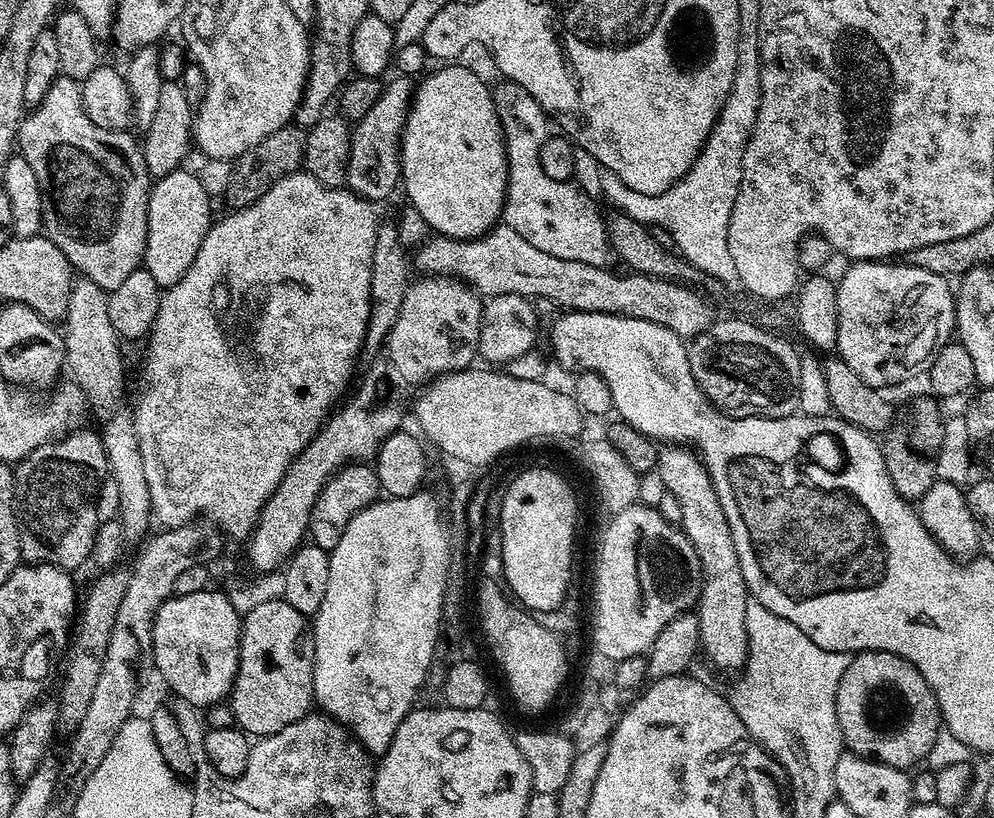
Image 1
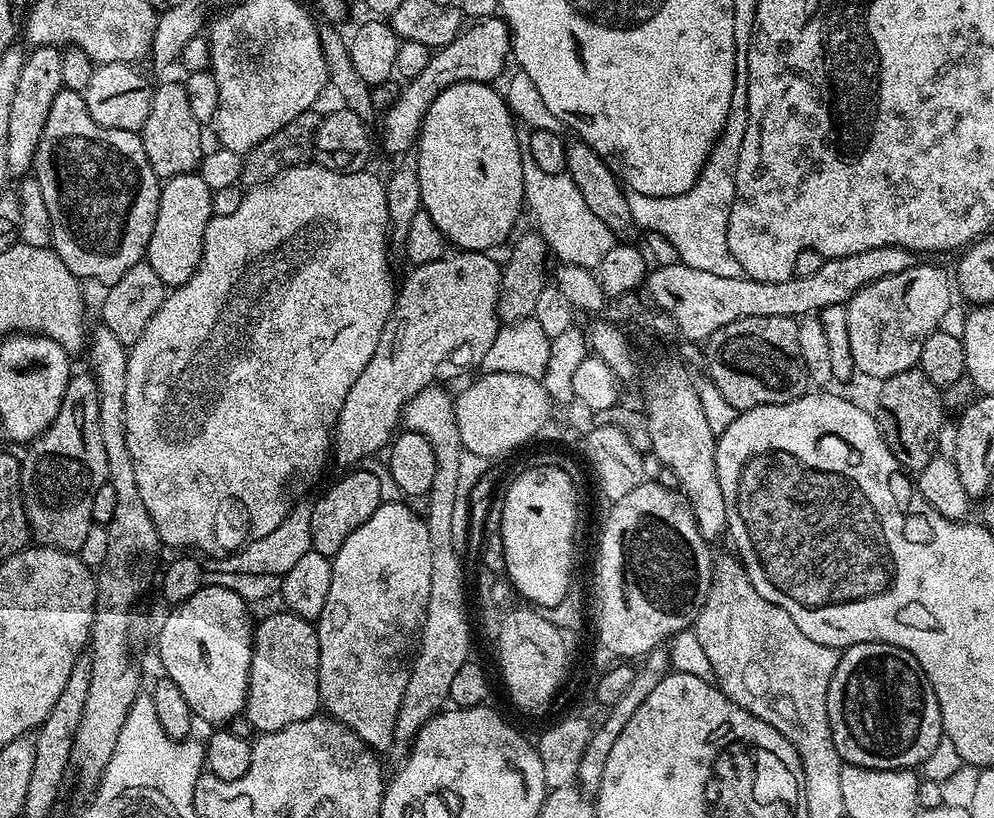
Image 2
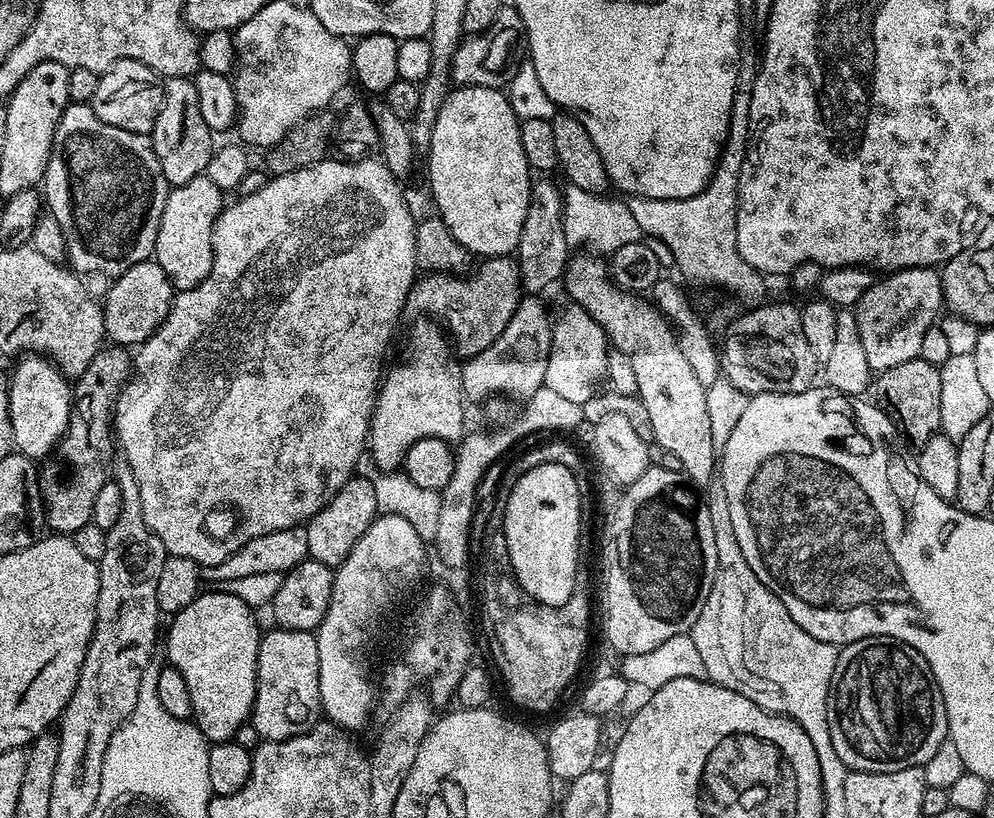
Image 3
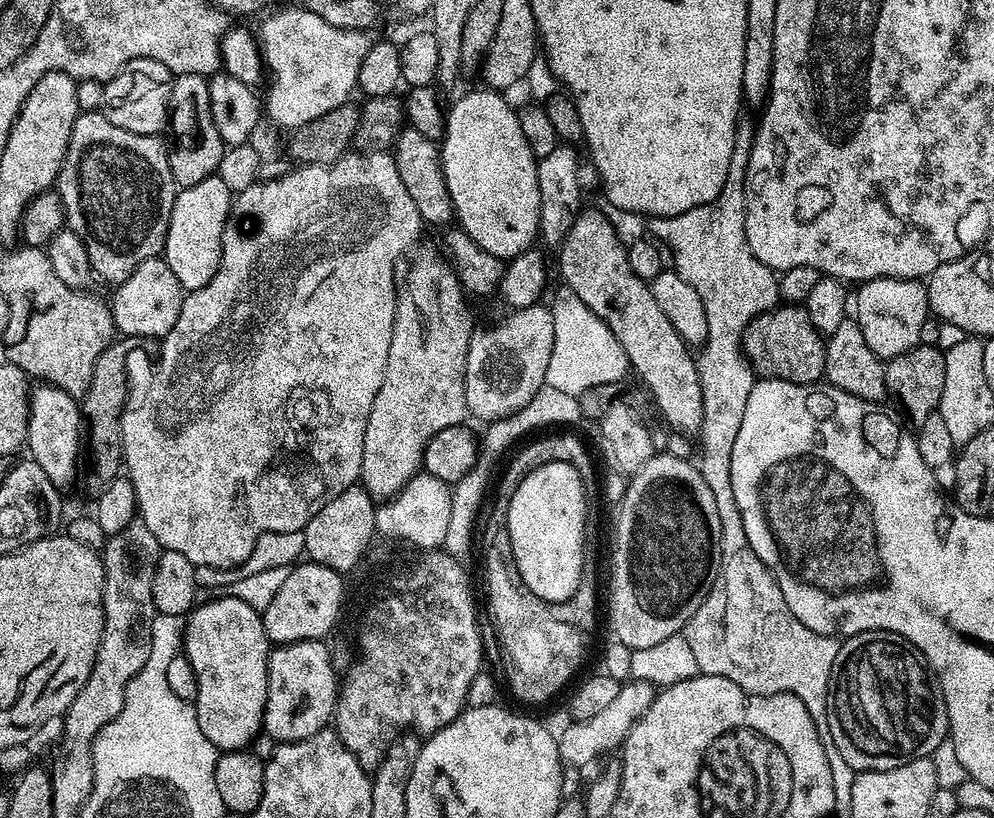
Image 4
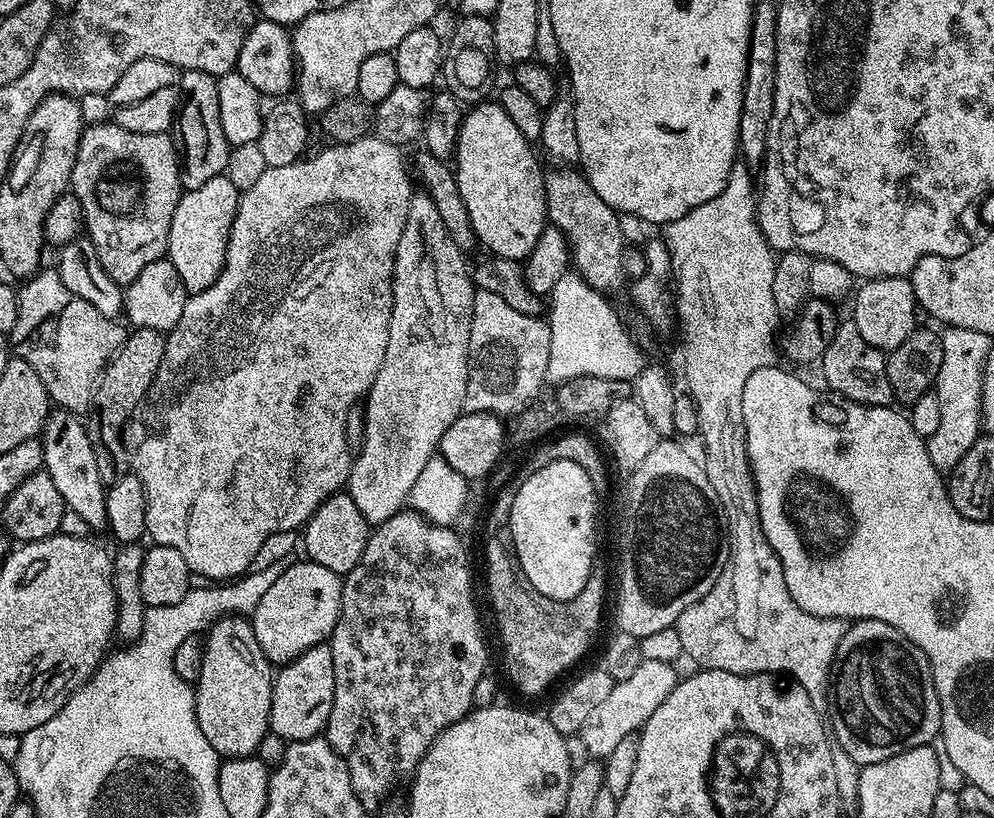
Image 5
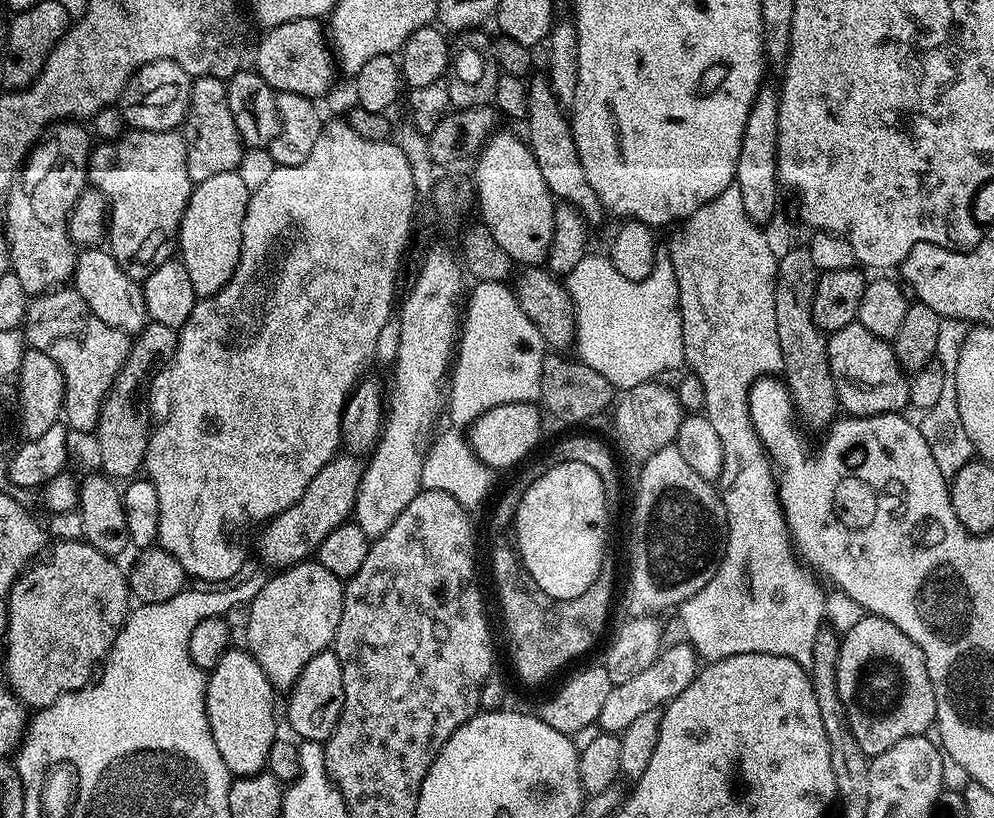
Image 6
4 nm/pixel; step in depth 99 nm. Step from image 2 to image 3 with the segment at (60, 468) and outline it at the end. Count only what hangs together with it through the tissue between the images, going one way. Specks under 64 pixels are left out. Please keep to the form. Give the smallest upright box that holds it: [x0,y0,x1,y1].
[42,346,134,534]

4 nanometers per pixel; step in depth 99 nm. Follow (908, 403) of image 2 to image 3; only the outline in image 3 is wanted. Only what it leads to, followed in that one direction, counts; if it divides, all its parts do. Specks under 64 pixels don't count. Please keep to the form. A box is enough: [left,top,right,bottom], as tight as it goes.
[874,358,942,445]

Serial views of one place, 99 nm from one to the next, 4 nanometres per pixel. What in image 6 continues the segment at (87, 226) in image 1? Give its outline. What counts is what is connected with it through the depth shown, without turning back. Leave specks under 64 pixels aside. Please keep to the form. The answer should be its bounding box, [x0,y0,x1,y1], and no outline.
[88,130,193,281]

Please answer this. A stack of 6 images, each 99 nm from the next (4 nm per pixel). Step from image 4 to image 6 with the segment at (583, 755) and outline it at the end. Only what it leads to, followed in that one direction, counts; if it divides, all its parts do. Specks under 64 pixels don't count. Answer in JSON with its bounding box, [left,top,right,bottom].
[598,642,698,734]

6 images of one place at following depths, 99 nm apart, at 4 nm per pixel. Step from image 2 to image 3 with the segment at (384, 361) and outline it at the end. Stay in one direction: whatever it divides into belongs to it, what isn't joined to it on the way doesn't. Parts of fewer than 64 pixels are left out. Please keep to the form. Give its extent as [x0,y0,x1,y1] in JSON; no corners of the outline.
[407,256,522,357]

